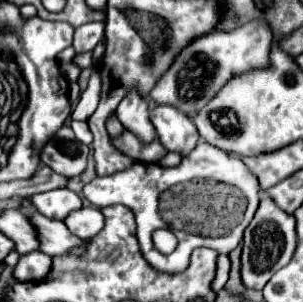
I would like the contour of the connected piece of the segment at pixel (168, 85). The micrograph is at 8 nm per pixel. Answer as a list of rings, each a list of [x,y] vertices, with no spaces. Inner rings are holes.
[[[255,18],[231,32],[213,32],[201,36],[177,56],[169,72],[151,90],[149,98],[155,100],[155,104],[169,104],[193,118],[211,98],[215,98],[215,94],[219,92],[219,88],[223,88],[223,84],[227,84],[227,80],[239,76],[241,72],[269,68],[271,42],[273,32],[265,18]]]

